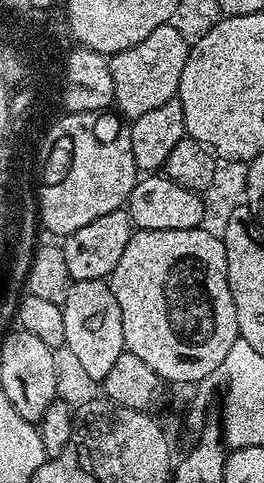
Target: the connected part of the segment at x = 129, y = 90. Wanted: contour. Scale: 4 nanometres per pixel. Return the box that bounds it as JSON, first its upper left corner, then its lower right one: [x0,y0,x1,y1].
[110,25,189,120]

